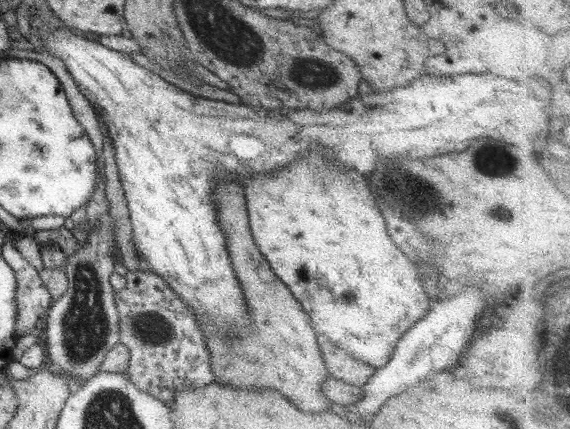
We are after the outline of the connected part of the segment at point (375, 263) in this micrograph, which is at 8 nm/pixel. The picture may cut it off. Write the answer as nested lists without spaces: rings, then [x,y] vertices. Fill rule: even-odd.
[[[310,150],[310,156],[302,156],[302,158],[290,162],[290,164],[277,171],[262,173],[250,179],[244,188],[249,229],[254,237],[254,242],[258,245],[259,251],[269,262],[272,272],[291,290],[291,294],[297,298],[296,300],[299,305],[302,305],[302,308],[307,312],[312,328],[316,332],[326,335],[332,344],[343,348],[344,351],[358,362],[369,364],[377,369],[384,366],[390,360],[390,354],[392,354],[398,338],[408,328],[412,328],[422,316],[426,316],[426,312],[430,310],[432,300],[426,296],[426,292],[422,290],[422,286],[418,282],[418,270],[414,266],[414,261],[407,257],[390,238],[385,218],[382,218],[382,212],[376,206],[376,200],[372,200],[372,192],[366,186],[364,175],[360,174],[357,170],[346,170],[336,161],[330,159],[332,159],[332,156],[324,156],[320,152]]]

